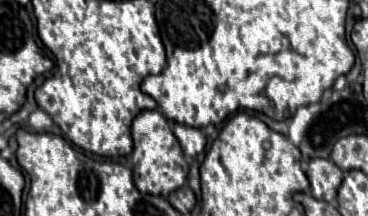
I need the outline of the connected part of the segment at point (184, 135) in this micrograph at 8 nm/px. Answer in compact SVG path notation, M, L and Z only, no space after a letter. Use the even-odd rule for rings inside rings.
M177 123L177 125L173 127L173 133L175 133L175 137L179 139L185 155L195 157L197 153L201 153L201 151L205 149L205 133L203 133L201 129Z

